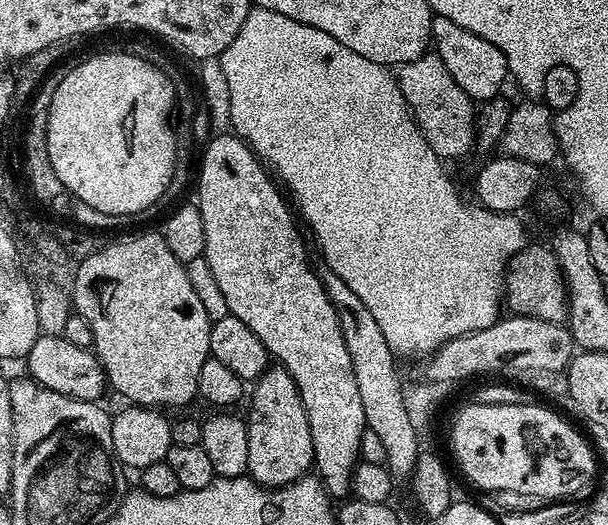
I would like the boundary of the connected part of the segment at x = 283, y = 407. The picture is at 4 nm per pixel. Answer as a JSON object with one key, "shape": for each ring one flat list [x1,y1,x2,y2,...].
{"shape":[[281,367,267,368,266,372,253,382,254,394,250,397,250,419,248,418,248,476,256,485,265,485,268,489,280,489,283,485,291,485,298,478,307,476,314,464,314,448,312,447,312,431,308,423,308,415,304,411,304,403,298,394,292,375]]}

